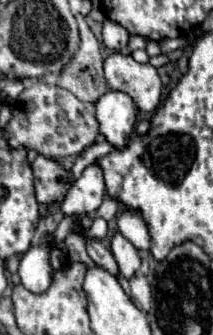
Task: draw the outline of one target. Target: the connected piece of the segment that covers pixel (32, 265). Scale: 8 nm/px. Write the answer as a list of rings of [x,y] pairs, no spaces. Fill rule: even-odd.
[[[41,244],[41,246],[29,248],[21,258],[21,264],[19,264],[21,284],[33,294],[43,294],[53,282],[49,252],[51,252],[51,244]]]

